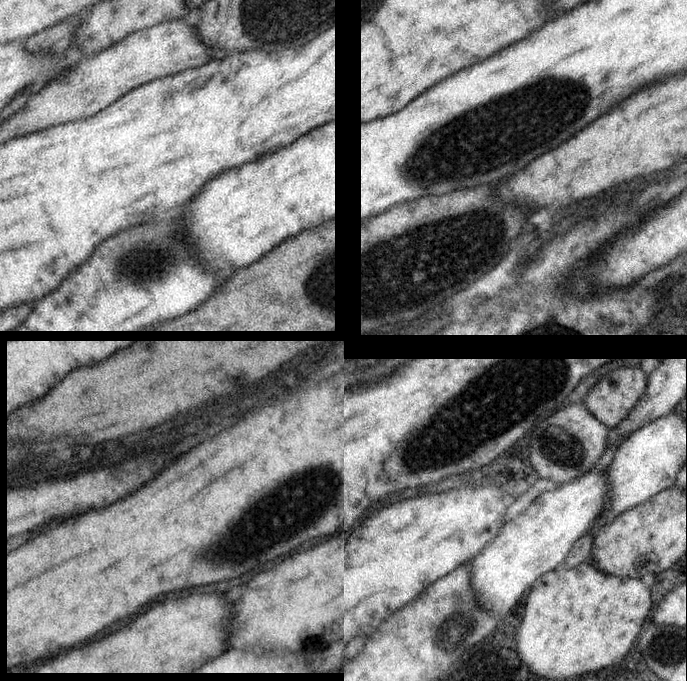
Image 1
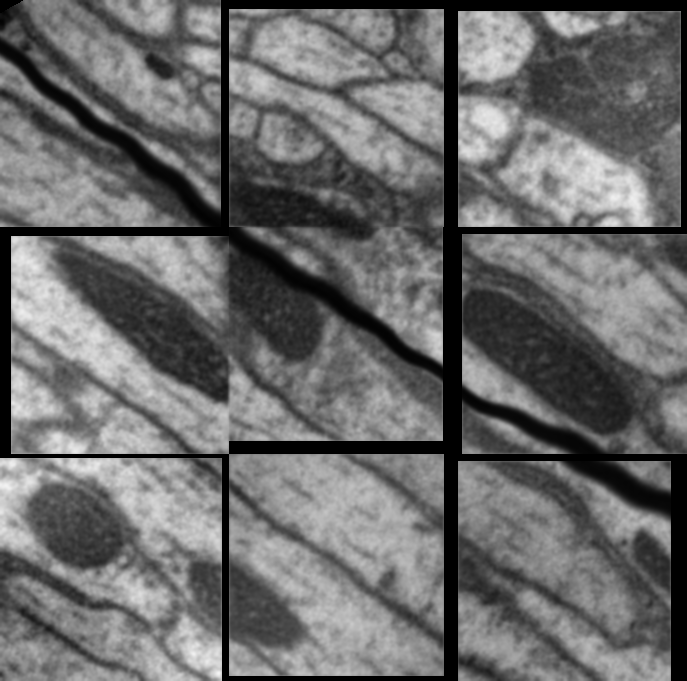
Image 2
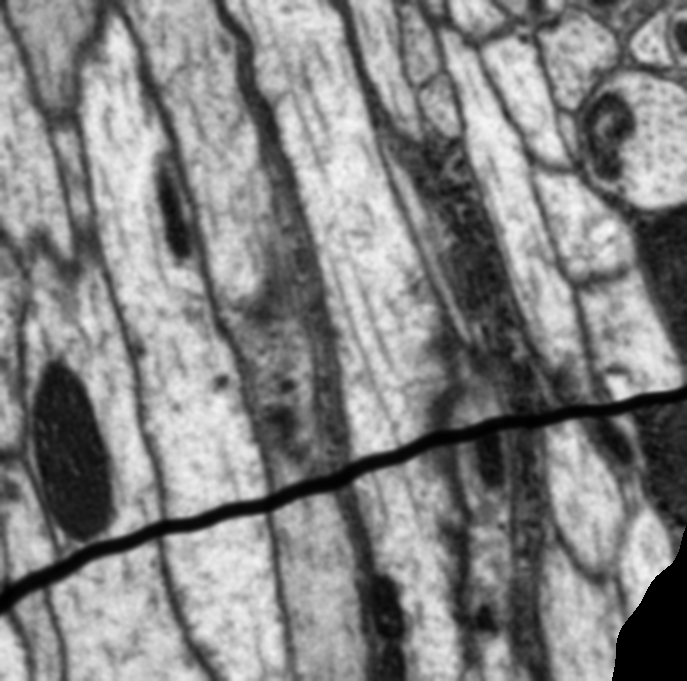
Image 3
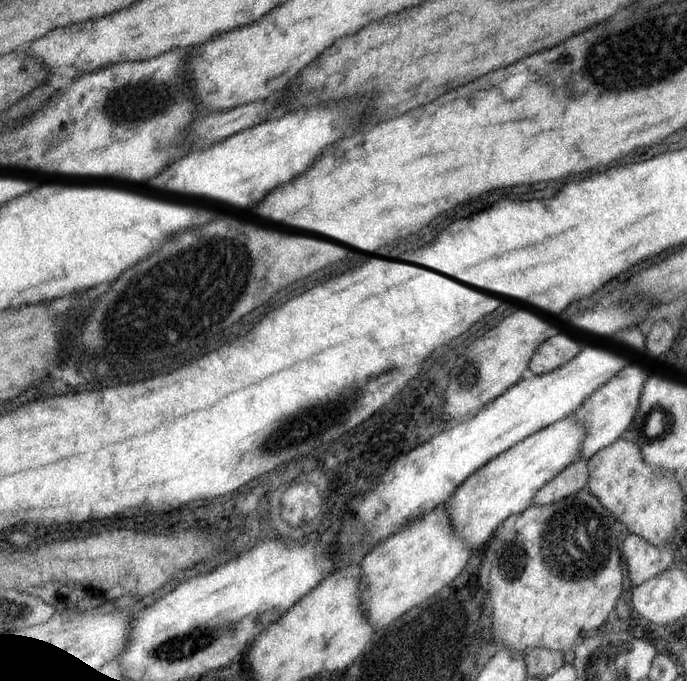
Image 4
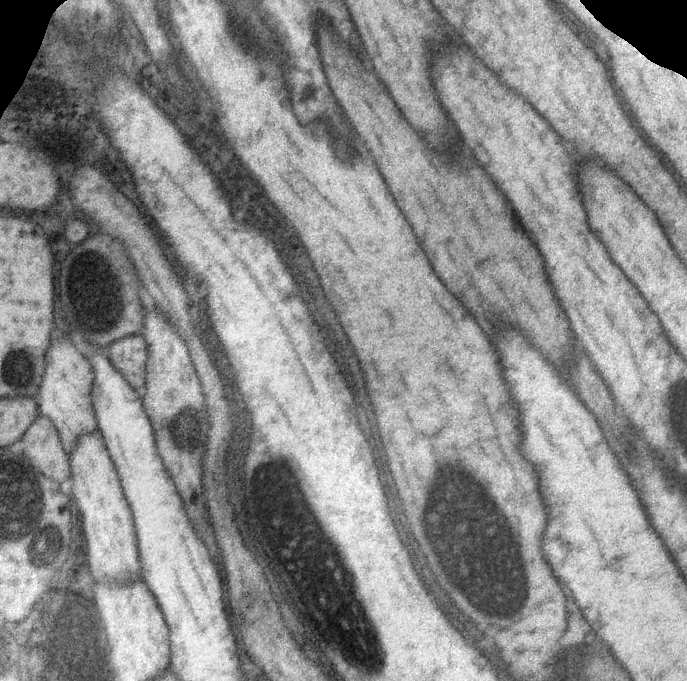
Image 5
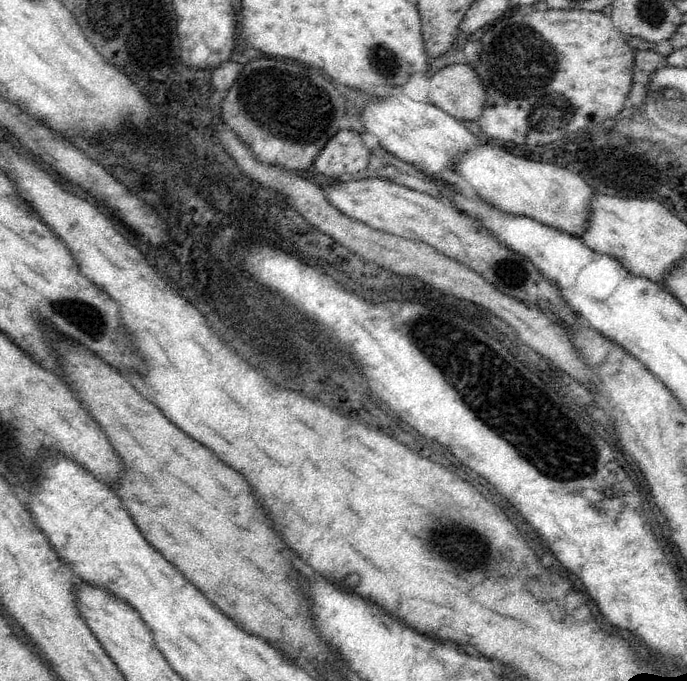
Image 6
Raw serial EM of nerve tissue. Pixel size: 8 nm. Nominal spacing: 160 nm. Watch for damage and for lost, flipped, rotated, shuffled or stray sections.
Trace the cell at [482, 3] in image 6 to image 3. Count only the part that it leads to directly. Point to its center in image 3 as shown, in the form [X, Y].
[648, 46]

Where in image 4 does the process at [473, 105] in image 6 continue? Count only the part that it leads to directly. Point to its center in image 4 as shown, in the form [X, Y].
[575, 478]

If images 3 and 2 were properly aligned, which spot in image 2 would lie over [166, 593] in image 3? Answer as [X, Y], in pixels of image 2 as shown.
[435, 660]

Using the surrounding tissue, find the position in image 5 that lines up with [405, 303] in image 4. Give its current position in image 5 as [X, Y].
[283, 386]

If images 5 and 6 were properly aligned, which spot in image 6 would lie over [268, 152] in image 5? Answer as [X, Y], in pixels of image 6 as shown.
[103, 235]

